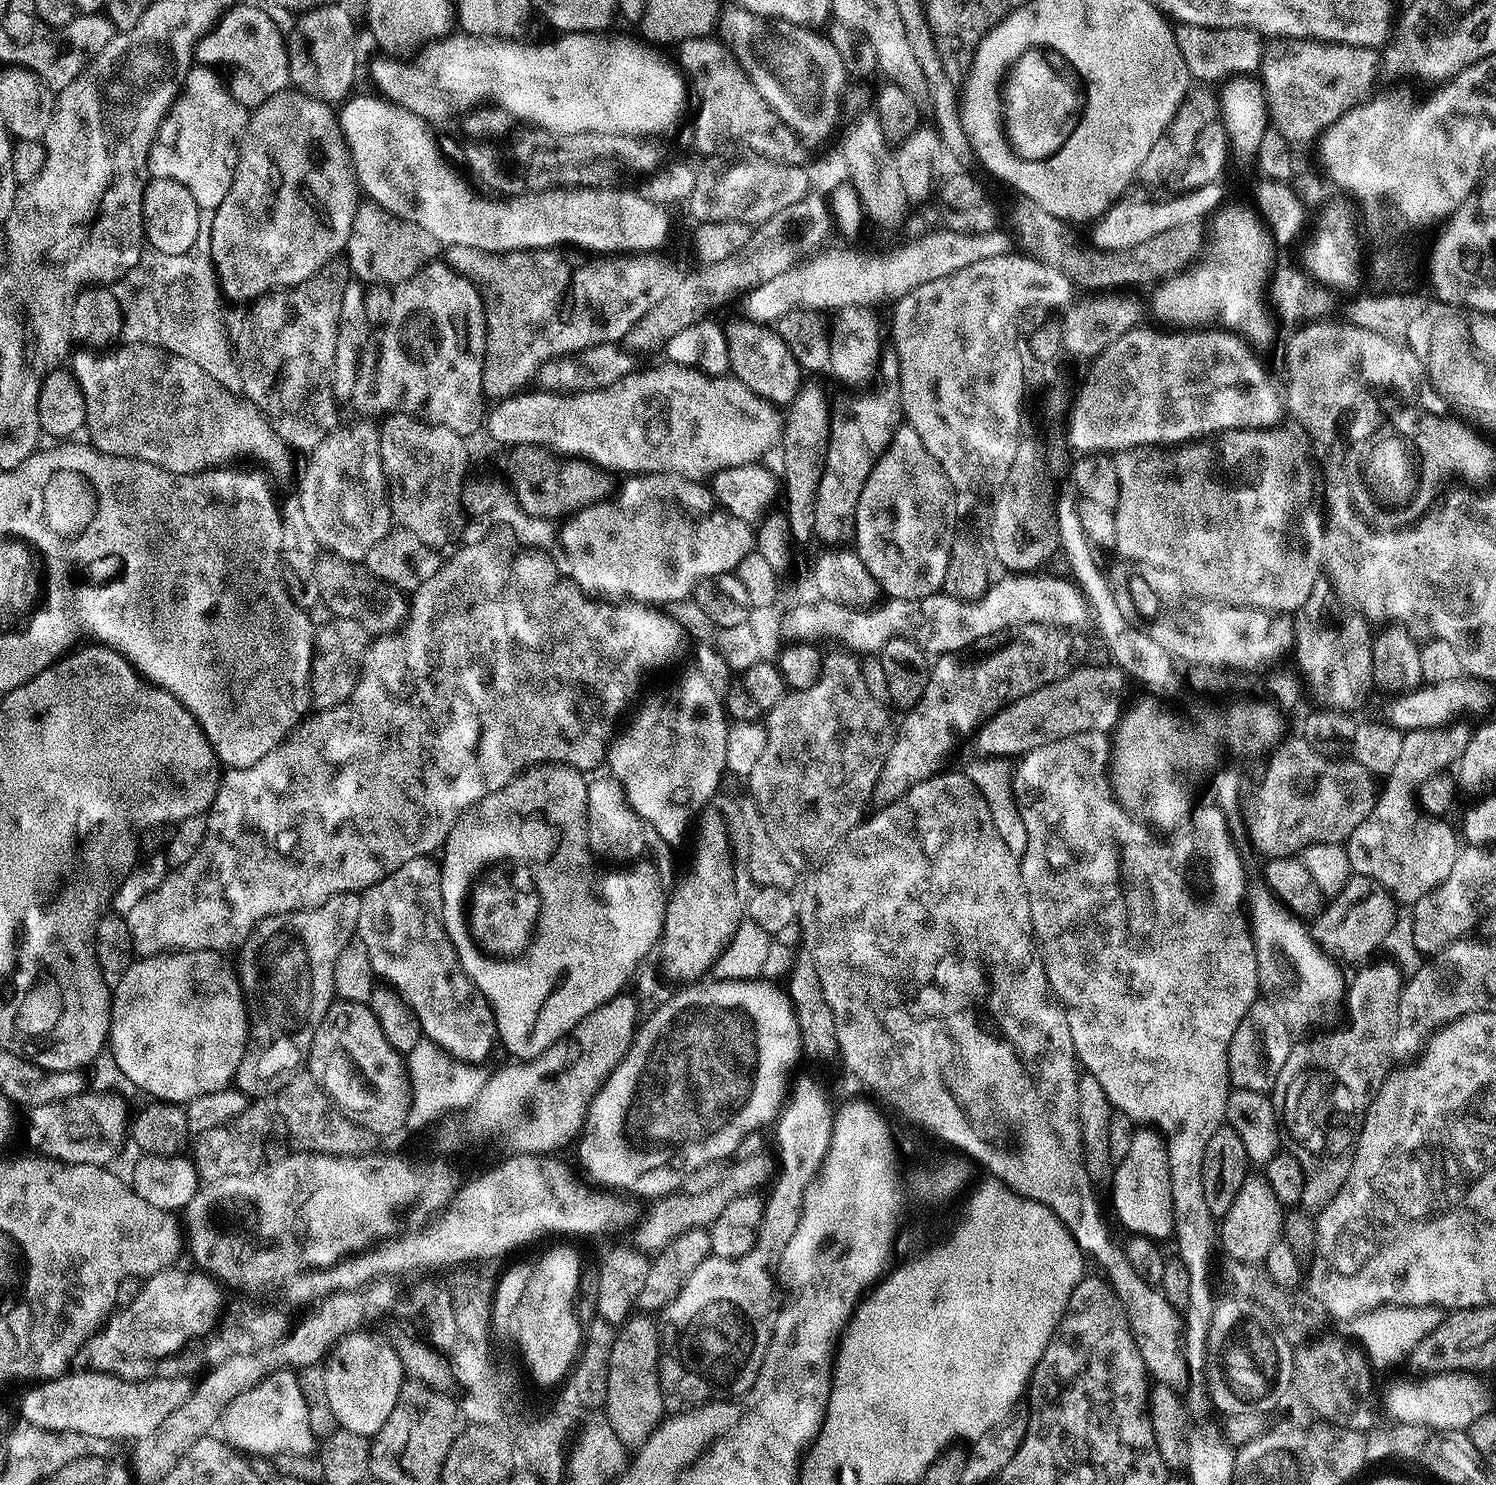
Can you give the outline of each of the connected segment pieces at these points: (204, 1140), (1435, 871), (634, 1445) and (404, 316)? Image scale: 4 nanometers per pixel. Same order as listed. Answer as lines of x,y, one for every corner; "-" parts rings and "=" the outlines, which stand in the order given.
256,1098
246,1106
246,1110
242,1110
242,1114
238,1114
238,1118
199,1133
190,1148
190,1159
196,1166
197,1177
204,1184
213,1184
222,1178
256,1172
265,1163
264,1143
273,1135
272,1120
274,1124
276,1119
275,1099
=
1413,728
1411,730
1405,731
1402,735
1402,750
1398,753
1398,758
1394,761
1394,770
1390,770
1388,776
1383,777
1382,783
1384,784
1380,788
1380,797
1378,795
1375,797
1374,803
1371,805
1371,808
1368,812
1368,816
1365,817
1363,821
1353,832
1351,832
1346,841
1346,847
1348,849
1348,857
1350,858
1350,866
1352,867
1353,873
1358,875
1365,875
1366,878
1373,879
1374,882
1378,882
1389,892
1396,902
1399,902
1401,905
1406,904
1406,906
1413,906
1426,894
1430,894
1435,891
1437,886
1443,882
1447,875
1450,874
1450,868
1454,864
1455,856
1458,851
1458,843
1456,844
1456,836
1452,833
1452,828
1447,824
1447,819
1437,818
1435,816
1429,816
1423,809
1420,808
1420,804
1417,800
1419,794
1420,784
1426,782
1424,776
1428,775
1428,772
1433,772
1434,775
1438,775
1444,772
1444,769
1440,767
1440,764
1443,764
1447,769
1449,766
1445,764
1444,760
1447,760
1450,766
1455,765
1459,761
1462,750
1466,750
1466,743
1464,742
1464,733
1458,732
1456,730
1456,736
1440,736
1441,728
=
636,1314
619,1325
617,1332
620,1333
610,1340
608,1350
608,1393
604,1408
614,1434
618,1434
625,1449
639,1450
666,1416
666,1397
660,1389
660,1330
655,1319
=
433,262
418,270
408,280
395,285
394,307
390,310
390,318
382,326
384,332
380,336
380,357
376,360
376,389
372,392
368,404
376,412
383,414
403,414
415,416
421,420
427,420
429,424
446,426
446,430
454,430
459,436
471,438
476,431
481,431
486,420
486,397
482,386
482,374
484,373
484,347
486,346
486,334
488,333
488,323
484,321
484,303
480,297
479,290
474,287
466,277
459,276
447,262

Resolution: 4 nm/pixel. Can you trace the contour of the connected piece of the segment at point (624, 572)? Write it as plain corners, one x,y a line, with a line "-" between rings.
654,472
651,474
636,474
631,477
632,480
624,489
620,496
613,495
607,500
601,500
599,504
592,504
588,508
582,508
579,512
567,517
559,529
559,547
564,547
564,556
568,559
568,568
571,579
579,584
585,592
596,594
600,592
609,592
612,598
631,598
636,602
653,602
656,604
670,600
684,600
685,594
690,587
697,581
697,578
720,578
723,572
728,574
735,573
738,562
746,558
754,550
754,528
749,521
742,518
734,518
734,514
725,512
719,507
711,491
703,483
695,480
687,480
684,476
676,476
673,472

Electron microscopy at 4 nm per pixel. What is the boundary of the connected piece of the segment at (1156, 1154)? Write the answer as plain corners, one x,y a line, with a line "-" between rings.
1144,1126
1133,1133
1126,1158
1113,1169
1111,1192
1119,1220
1133,1235
1159,1238
1173,1227
1168,1146
1159,1131

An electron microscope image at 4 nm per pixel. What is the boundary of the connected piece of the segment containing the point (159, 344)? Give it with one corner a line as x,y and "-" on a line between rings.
204,230
200,233
199,240
186,254
162,254
155,250
141,251
138,262
130,271
124,275
115,284
111,285
110,291
118,298
118,306
122,310
122,318
124,319
123,339
129,344
153,344
155,348
164,348
170,354
178,354
178,358
186,358
186,362
194,362
194,366
202,366
202,370
206,370
206,374
210,374
210,378
214,378
223,388
234,393
239,393
242,389
242,374
240,373
240,364
234,355
234,344
228,340
228,328
224,325
224,312
220,309
220,300
222,301
222,289
216,274
216,266
212,262
212,233

